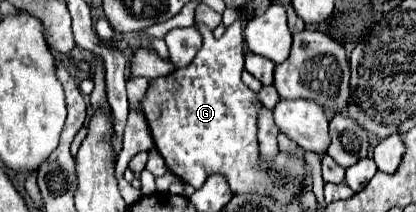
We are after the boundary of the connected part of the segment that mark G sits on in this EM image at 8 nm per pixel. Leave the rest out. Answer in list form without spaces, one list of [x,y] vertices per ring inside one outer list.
[[[241,19],[235,21],[233,25],[229,25],[221,39],[215,39],[215,37],[213,37],[213,31],[211,31],[207,25],[197,25],[197,21],[195,21],[195,27],[197,27],[197,31],[199,31],[201,37],[203,37],[203,47],[201,47],[201,51],[195,55],[195,59],[193,59],[187,67],[175,69],[173,73],[165,75],[165,77],[153,79],[153,81],[149,83],[149,89],[147,89],[145,97],[141,99],[141,111],[143,111],[143,115],[145,115],[147,123],[149,123],[149,129],[151,129],[153,141],[155,141],[155,149],[157,149],[157,151],[161,153],[161,157],[165,159],[167,169],[169,169],[173,175],[177,175],[183,183],[193,185],[195,189],[199,189],[199,187],[205,183],[205,179],[207,179],[209,175],[221,173],[221,175],[227,177],[229,187],[231,187],[233,193],[271,193],[271,189],[275,187],[275,183],[269,183],[267,173],[261,173],[261,171],[257,169],[257,157],[259,157],[259,149],[257,149],[257,109],[261,109],[261,103],[259,103],[257,93],[253,93],[253,91],[251,91],[249,87],[245,87],[243,81],[241,81],[243,61],[245,61],[245,59],[243,59],[243,57],[245,57],[245,51],[243,51],[243,27],[241,27]]]

